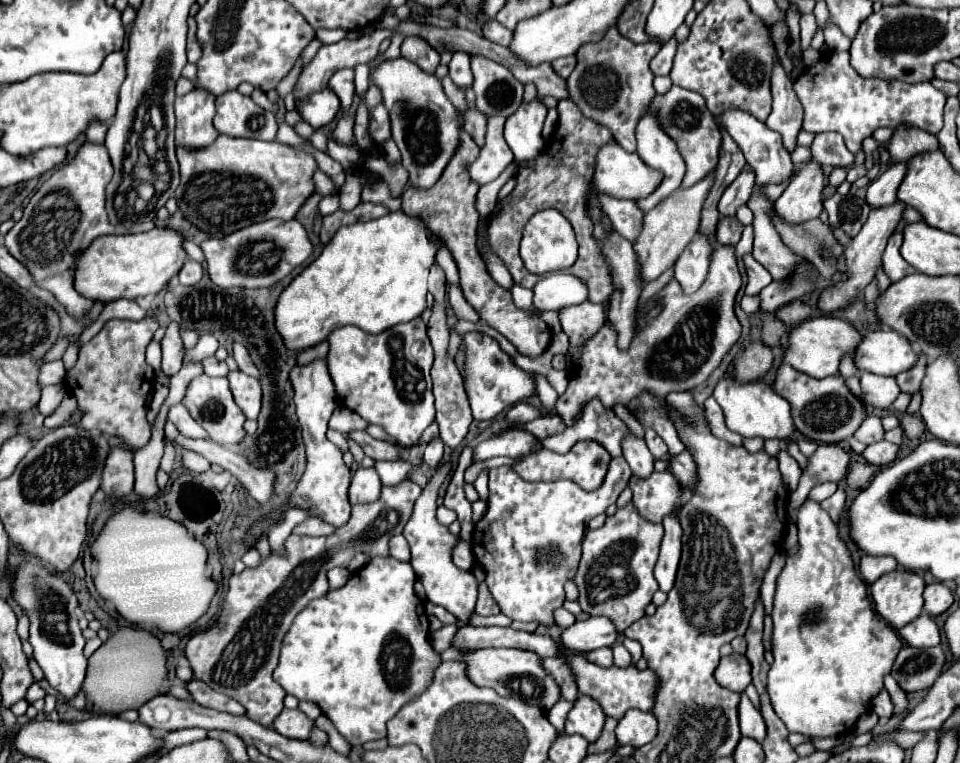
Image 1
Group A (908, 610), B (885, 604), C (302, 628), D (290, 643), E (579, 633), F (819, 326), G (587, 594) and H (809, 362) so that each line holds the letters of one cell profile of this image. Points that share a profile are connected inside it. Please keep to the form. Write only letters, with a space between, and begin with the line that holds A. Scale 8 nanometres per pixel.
A B
C D
E
F H
G

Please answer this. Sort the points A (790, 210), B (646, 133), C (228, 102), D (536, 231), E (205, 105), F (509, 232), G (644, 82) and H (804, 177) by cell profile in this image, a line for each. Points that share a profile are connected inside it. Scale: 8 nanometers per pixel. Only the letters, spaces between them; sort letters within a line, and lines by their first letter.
A H
B
C
D
E
F
G

